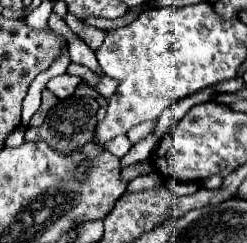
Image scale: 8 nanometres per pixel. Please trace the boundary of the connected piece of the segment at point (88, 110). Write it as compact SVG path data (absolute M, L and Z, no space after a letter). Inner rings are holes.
M69 96L65 100L61 100L57 106L53 106L49 110L49 116L45 116L43 124L39 128L25 128L25 140L27 142L47 142L53 150L61 152L61 154L71 154L71 152L79 152L87 142L93 140L93 132L95 132L95 124L97 124L97 100L89 98L89 96Z

